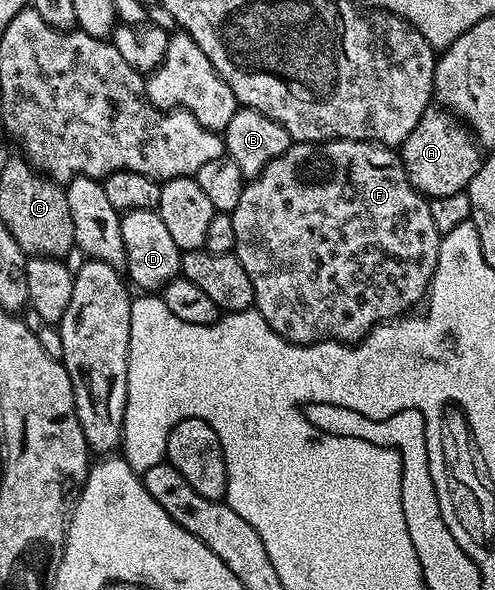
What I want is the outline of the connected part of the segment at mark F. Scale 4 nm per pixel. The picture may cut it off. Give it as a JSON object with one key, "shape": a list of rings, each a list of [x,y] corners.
{"shape":[[[322,140],[318,144],[306,144],[303,142],[294,142],[289,148],[285,150],[278,158],[271,160],[267,166],[264,167],[260,173],[251,177],[245,183],[242,190],[242,199],[239,200],[236,209],[230,213],[232,221],[234,222],[234,238],[236,239],[236,246],[234,254],[242,262],[242,266],[246,270],[246,274],[250,274],[250,282],[254,286],[254,298],[256,299],[254,308],[255,311],[262,314],[262,318],[266,318],[266,322],[279,336],[286,338],[293,344],[317,344],[320,340],[339,340],[341,342],[359,342],[367,336],[371,328],[376,325],[384,323],[386,320],[395,320],[405,314],[411,313],[412,308],[416,303],[425,299],[428,285],[432,283],[432,275],[436,269],[436,259],[438,258],[438,250],[440,249],[440,237],[442,235],[441,229],[436,229],[436,220],[432,217],[432,208],[429,197],[422,195],[422,193],[408,181],[408,175],[404,169],[404,162],[400,158],[400,153],[395,147],[378,144],[375,140]]]}

